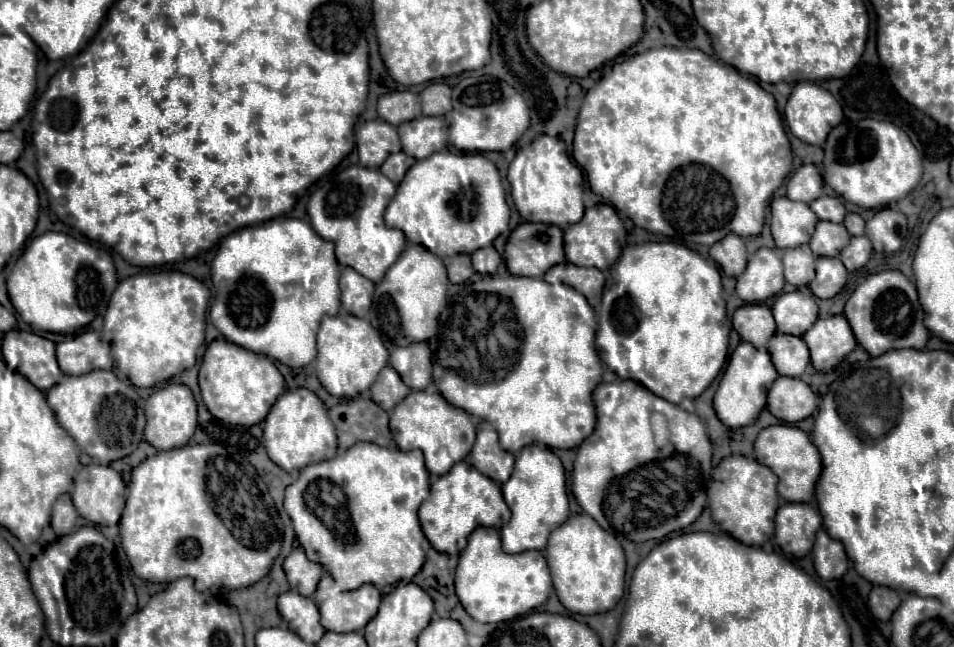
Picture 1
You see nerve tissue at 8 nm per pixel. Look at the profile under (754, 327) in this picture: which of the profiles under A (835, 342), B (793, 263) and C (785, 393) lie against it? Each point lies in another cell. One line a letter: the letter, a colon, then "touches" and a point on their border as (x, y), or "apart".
A: apart
B: apart
C: apart

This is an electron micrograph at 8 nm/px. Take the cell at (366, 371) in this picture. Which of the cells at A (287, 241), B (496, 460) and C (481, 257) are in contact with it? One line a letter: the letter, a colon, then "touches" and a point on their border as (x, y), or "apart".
A: touches (316, 333)
B: apart
C: apart

